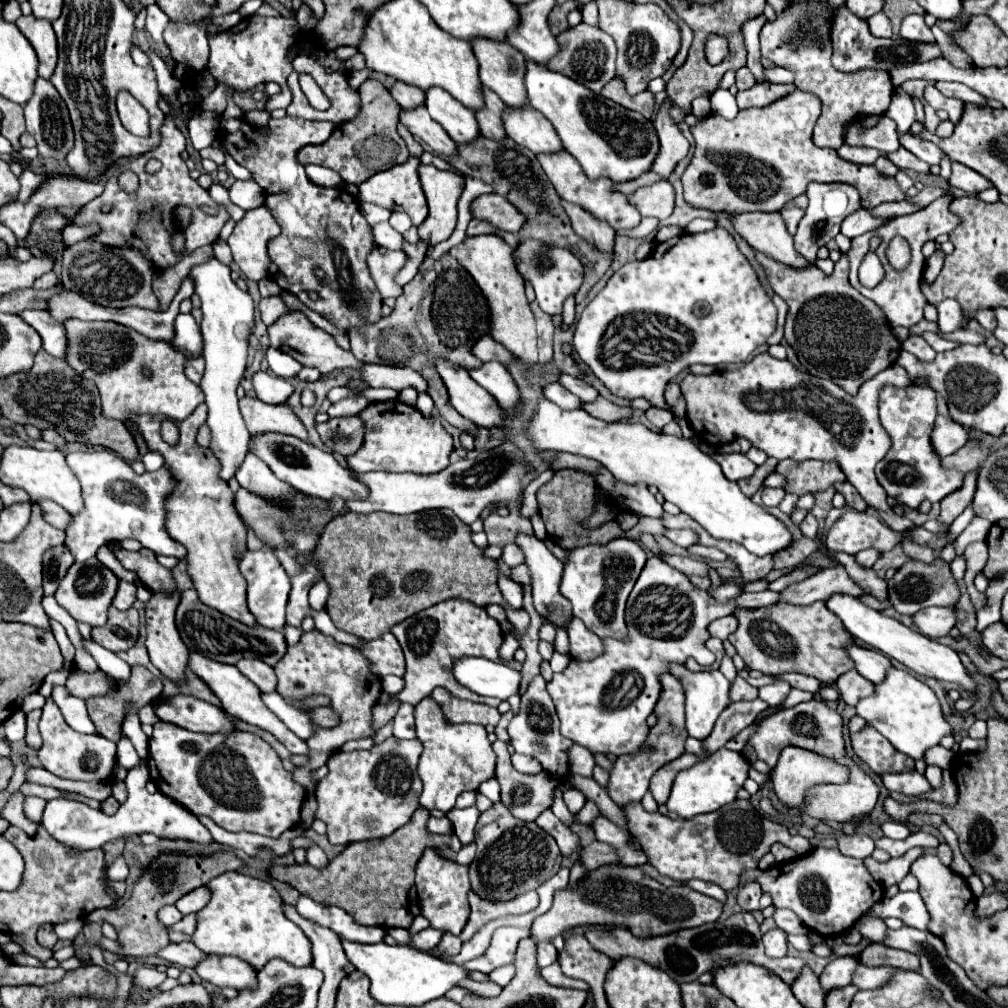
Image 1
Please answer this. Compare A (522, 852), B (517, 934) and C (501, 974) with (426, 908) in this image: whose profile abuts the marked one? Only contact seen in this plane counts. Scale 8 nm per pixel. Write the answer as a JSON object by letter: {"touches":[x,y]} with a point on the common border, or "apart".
{"A":{"touches":[468,878]},"B":"apart","C":"apart"}

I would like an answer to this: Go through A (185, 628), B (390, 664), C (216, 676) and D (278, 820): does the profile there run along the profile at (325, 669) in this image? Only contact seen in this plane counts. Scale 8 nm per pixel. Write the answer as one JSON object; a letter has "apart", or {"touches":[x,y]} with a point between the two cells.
{"A":{"touches":[281,656]},"B":{"touches":[369,663]},"C":{"touches":[307,747]},"D":{"touches":[299,783]}}

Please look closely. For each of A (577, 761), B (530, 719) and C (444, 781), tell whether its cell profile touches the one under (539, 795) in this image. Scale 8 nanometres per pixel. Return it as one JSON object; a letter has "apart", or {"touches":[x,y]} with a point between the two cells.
{"A":"apart","B":{"touches":[548,775]},"C":{"touches":[496,759]}}

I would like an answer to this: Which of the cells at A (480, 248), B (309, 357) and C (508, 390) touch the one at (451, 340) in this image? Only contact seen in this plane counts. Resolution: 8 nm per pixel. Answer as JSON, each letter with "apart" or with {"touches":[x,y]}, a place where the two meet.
{"A":{"touches":[477,285]},"B":{"touches":[356,357]},"C":{"touches":[476,368]}}

